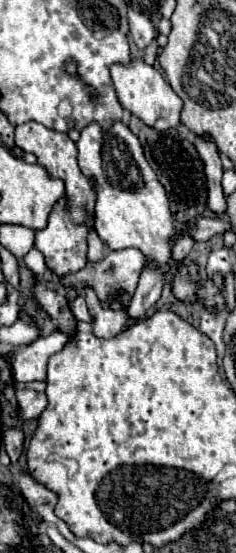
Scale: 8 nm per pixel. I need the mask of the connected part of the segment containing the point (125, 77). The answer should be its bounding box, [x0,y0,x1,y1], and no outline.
[111,60,183,132]

